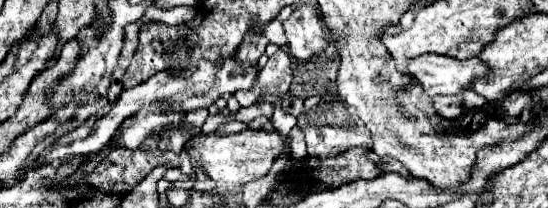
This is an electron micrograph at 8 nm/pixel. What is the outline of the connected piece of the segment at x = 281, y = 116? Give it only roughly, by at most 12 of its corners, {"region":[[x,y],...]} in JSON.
{"region":[[266,95],[263,102],[272,102],[275,110],[272,124],[275,131],[288,140],[296,125],[294,116],[286,114],[279,96]]}

